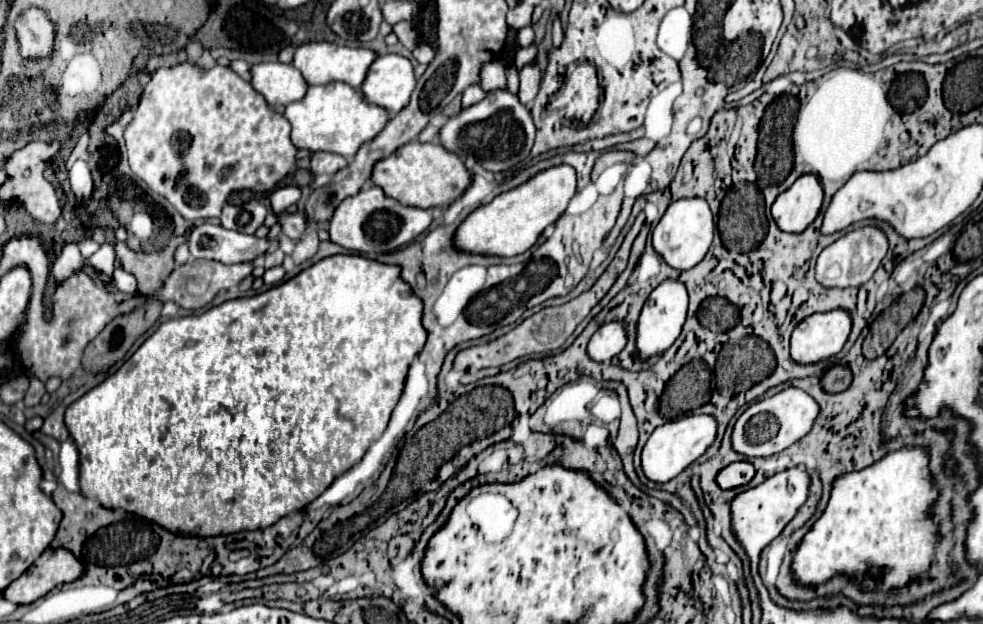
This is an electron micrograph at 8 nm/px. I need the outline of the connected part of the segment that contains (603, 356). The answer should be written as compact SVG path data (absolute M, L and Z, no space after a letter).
M609 321L603 323L589 341L589 357L599 363L609 363L615 355L623 351L627 343L627 331L621 321Z

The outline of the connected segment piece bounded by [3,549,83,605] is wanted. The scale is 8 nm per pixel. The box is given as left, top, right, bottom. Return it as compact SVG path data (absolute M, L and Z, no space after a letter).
M45 549L41 557L3 591L3 599L15 605L29 605L47 595L53 587L75 581L81 575L83 565L71 551Z

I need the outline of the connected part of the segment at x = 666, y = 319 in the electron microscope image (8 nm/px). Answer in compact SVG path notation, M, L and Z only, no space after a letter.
M665 279L659 287L653 289L653 293L645 301L645 307L639 317L639 327L637 327L639 359L649 359L657 353L663 353L675 343L675 339L679 337L681 327L685 323L685 317L687 317L687 305L689 305L687 287L677 279Z

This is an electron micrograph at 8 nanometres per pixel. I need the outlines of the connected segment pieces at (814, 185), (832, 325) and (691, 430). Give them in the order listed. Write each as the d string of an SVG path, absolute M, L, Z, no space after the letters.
M801 175L785 193L781 193L773 207L773 219L781 231L803 233L819 215L823 205L823 187L815 175Z
M843 309L805 317L791 335L791 357L801 365L837 355L851 333L851 317Z
M687 415L677 421L669 421L661 427L657 427L651 437L647 439L641 463L647 479L657 483L667 483L673 477L677 477L685 467L689 467L693 461L697 461L715 441L717 437L717 421L713 415Z

